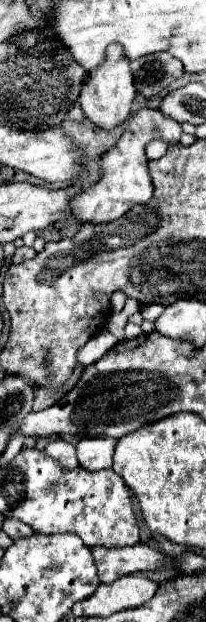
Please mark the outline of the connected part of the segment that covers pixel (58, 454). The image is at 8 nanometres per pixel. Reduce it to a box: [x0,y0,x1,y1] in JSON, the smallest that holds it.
[45,439,79,469]

